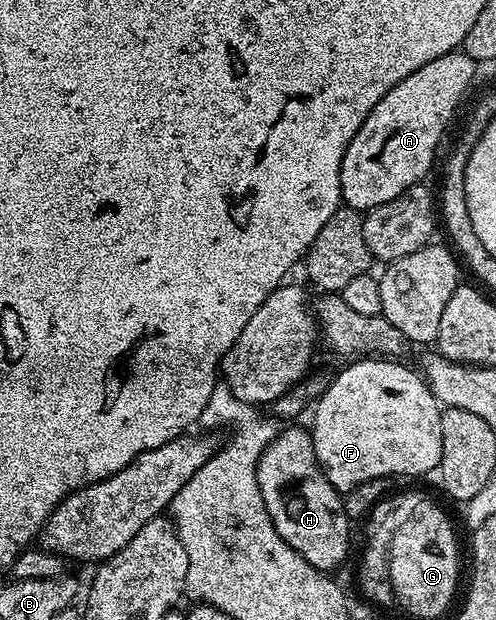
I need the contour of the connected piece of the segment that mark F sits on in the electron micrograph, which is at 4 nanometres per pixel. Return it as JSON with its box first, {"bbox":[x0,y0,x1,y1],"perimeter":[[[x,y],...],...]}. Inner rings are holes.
{"bbox":[311,358,442,494],"perimeter":[[[357,358],[346,363],[349,365],[337,377],[334,375],[330,379],[324,394],[312,409],[311,431],[317,460],[331,486],[342,494],[371,478],[425,476],[441,463],[442,405],[438,404],[428,384],[416,371],[413,373],[407,365],[396,364],[397,362],[393,358]]]}

